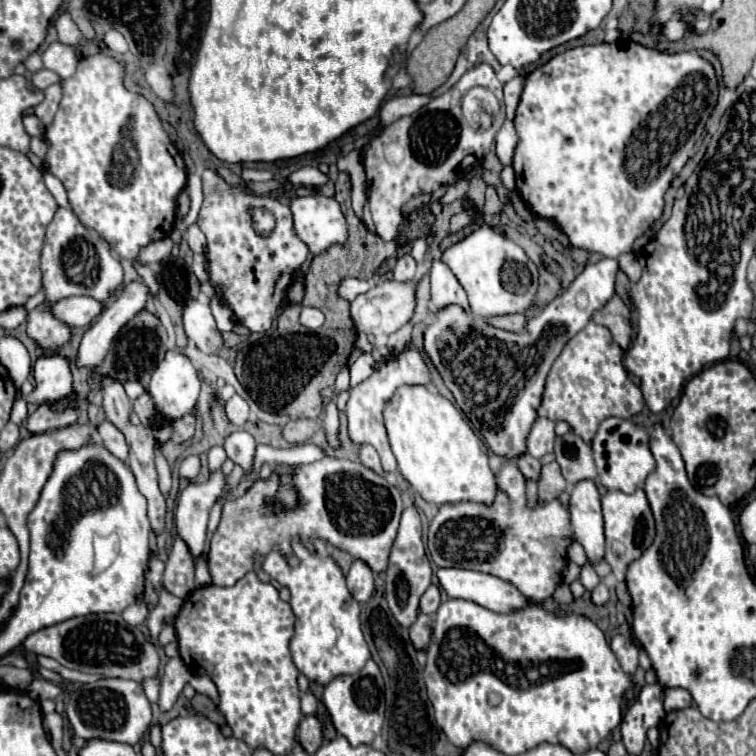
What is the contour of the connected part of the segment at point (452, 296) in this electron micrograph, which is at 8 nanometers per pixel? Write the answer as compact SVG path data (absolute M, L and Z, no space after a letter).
M440 259L434 261L430 269L430 281L432 281L432 305L434 309L444 309L448 305L460 305L464 311L470 311L466 293L454 273L444 265Z

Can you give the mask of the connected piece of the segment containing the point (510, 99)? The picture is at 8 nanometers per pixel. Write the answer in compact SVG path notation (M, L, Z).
M514 77L512 81L508 81L508 83L504 85L504 105L506 105L506 119L508 119L508 121L512 121L514 111L516 111L516 105L518 105L518 101L520 101L522 83L524 83L524 77Z

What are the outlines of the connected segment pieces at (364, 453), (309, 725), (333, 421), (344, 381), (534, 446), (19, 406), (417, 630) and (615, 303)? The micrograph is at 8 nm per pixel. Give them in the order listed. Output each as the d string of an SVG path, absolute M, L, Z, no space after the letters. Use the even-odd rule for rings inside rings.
M362 445L360 447L360 463L366 465L368 469L372 469L378 475L386 475L384 469L382 469L382 465L380 465L380 457L378 457L376 449L372 449L370 445Z
M314 715L304 717L300 721L300 733L298 733L298 743L302 745L302 749L308 755L312 755L322 745L322 741L324 741L324 737L322 737L322 729L320 729L318 719Z
M328 403L324 407L324 429L326 429L330 445L336 447L338 445L338 439L336 439L336 433L338 433L338 409L336 409L336 403Z
M348 363L342 365L342 369L338 371L336 375L336 381L334 381L334 395L346 391L350 387L350 371L348 371Z
M538 417L532 425L532 431L528 435L528 453L536 459L540 459L546 453L552 453L554 445L554 421Z
M18 399L18 401L14 403L14 407L12 407L10 419L12 419L16 425L20 425L24 417L26 417L26 401L24 401L24 399Z
M420 613L416 623L410 627L410 641L412 641L414 649L424 651L430 643L430 635L432 635L432 617Z
M614 295L602 309L598 309L592 315L592 321L598 325L604 325L610 329L614 341L622 347L628 349L630 339L632 339L632 325L630 325L630 311L622 303L618 295Z

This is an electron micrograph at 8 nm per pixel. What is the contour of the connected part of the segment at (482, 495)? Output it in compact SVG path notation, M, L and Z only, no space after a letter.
M402 385L400 389L396 389L392 401L388 401L384 409L384 421L386 421L392 453L398 459L398 469L404 475L404 479L412 485L412 489L420 493L424 501L436 505L462 503L462 501L490 505L494 501L496 477L488 465L486 445L473 431L476 429L472 427L468 417L438 391L428 389L424 385Z

